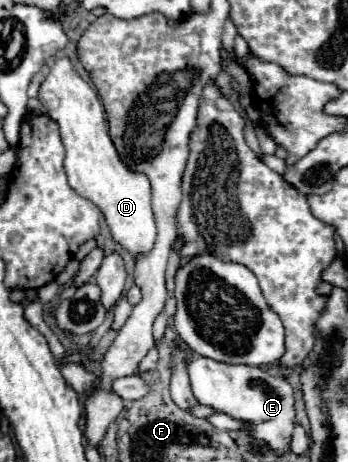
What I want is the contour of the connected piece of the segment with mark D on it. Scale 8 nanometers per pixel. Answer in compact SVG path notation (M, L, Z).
M67 56L55 58L49 62L49 66L51 70L41 82L37 98L41 100L47 114L59 126L63 146L65 146L63 168L65 168L69 186L77 194L81 194L83 198L89 198L101 208L113 238L119 244L123 244L133 256L149 252L157 236L157 228L151 212L149 180L145 178L145 174L127 170L125 164L119 160L119 154L109 138L109 126L107 126L103 104L97 98L95 88L77 74L71 60Z

